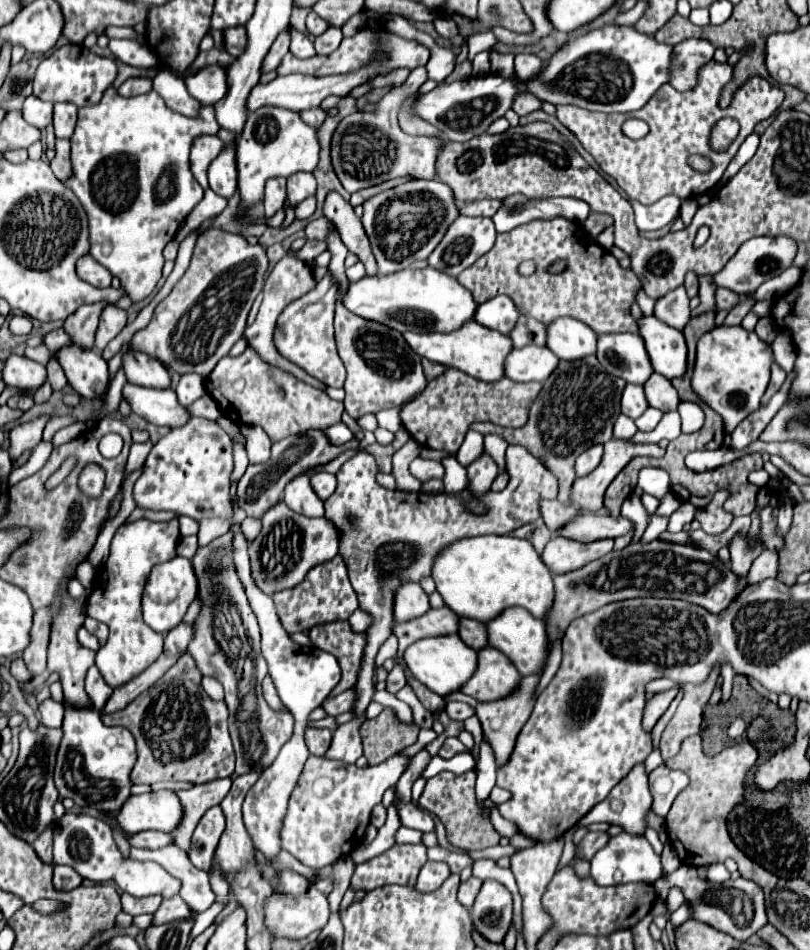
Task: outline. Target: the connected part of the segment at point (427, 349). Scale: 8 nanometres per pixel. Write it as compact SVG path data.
M475 321L465 323L465 327L461 327L453 333L411 333L411 331L407 331L403 337L417 355L427 357L429 361L441 363L445 367L447 365L455 367L481 381L499 381L503 377L505 355L509 355L509 351L513 351L513 341L509 339L509 335L501 335L499 331L483 327Z

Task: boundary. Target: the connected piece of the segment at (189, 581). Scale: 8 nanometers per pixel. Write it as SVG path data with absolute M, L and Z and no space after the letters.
M175 557L167 563L155 565L149 579L147 579L143 601L141 601L145 623L159 633L169 633L173 627L177 627L183 621L183 617L187 613L187 607L191 605L191 601L197 599L197 593L199 593L197 575L195 575L189 559Z

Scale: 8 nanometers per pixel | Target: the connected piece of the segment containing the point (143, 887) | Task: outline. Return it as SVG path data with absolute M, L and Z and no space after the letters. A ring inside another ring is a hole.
M67 811L55 823L55 837L53 837L53 861L57 865L71 865L81 877L91 879L95 883L103 883L115 879L117 887L133 897L147 897L147 895L161 895L161 897L175 897L179 895L181 881L169 875L157 863L139 863L131 859L123 859L115 841L111 827L85 813L71 813Z

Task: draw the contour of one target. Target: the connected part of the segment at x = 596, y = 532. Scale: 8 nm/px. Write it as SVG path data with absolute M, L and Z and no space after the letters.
M577 515L573 521L569 521L561 535L577 539L577 541L597 541L605 537L619 537L635 531L635 525L627 517L597 517L597 515Z

